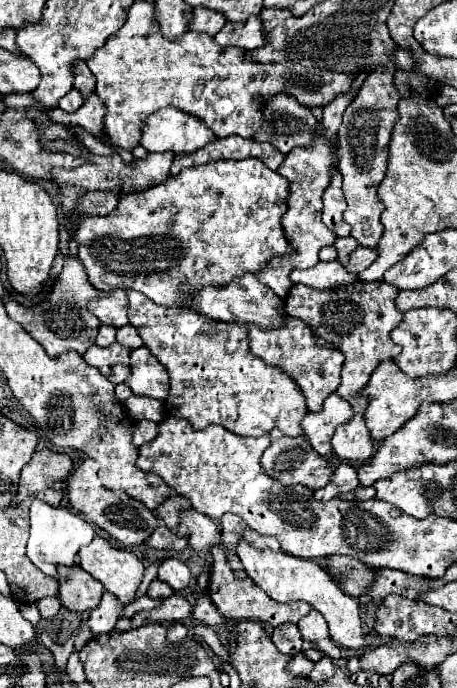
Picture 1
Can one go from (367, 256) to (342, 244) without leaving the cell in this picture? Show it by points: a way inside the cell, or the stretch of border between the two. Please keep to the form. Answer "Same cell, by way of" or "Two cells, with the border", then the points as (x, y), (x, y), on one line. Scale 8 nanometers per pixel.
Two cells, with the border (344, 265), (349, 261), (350, 255), (355, 251), (355, 248), (357, 248), (357, 246), (360, 245)

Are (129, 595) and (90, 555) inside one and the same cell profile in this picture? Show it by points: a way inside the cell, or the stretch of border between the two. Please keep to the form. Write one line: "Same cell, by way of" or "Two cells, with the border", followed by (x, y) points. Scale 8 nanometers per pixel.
Same cell, by way of (105, 580)

